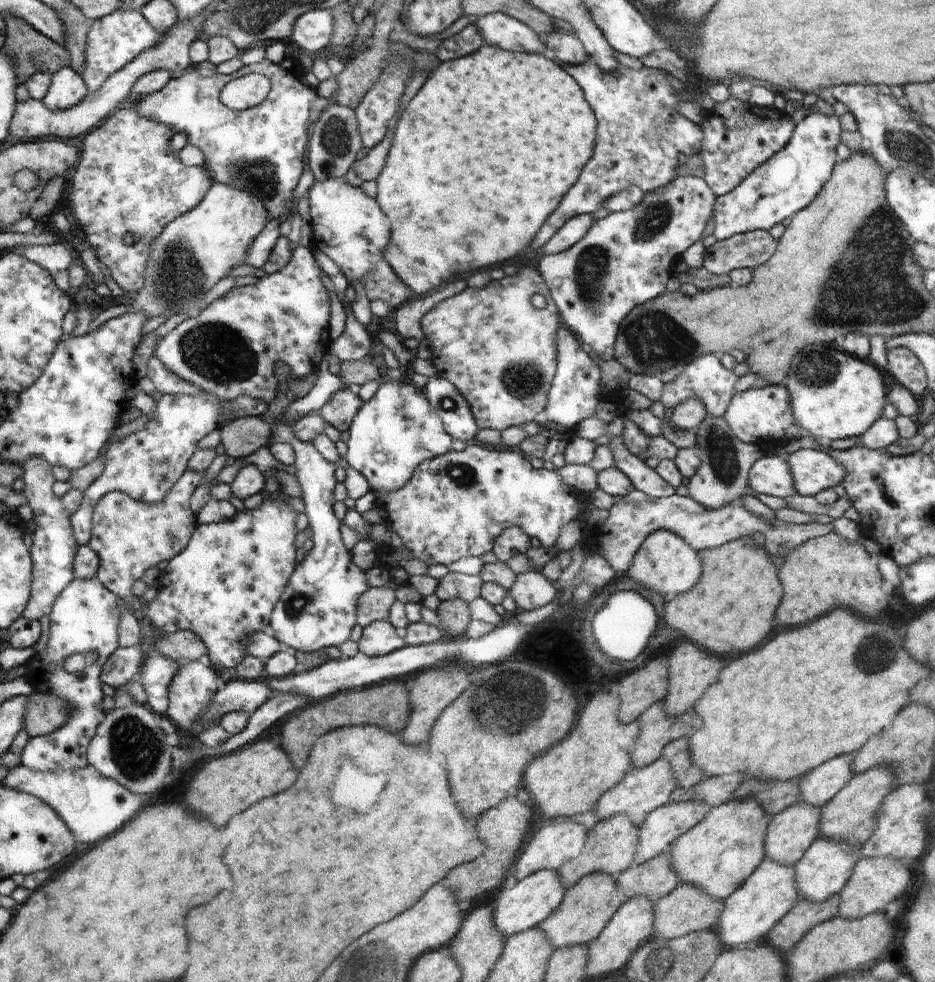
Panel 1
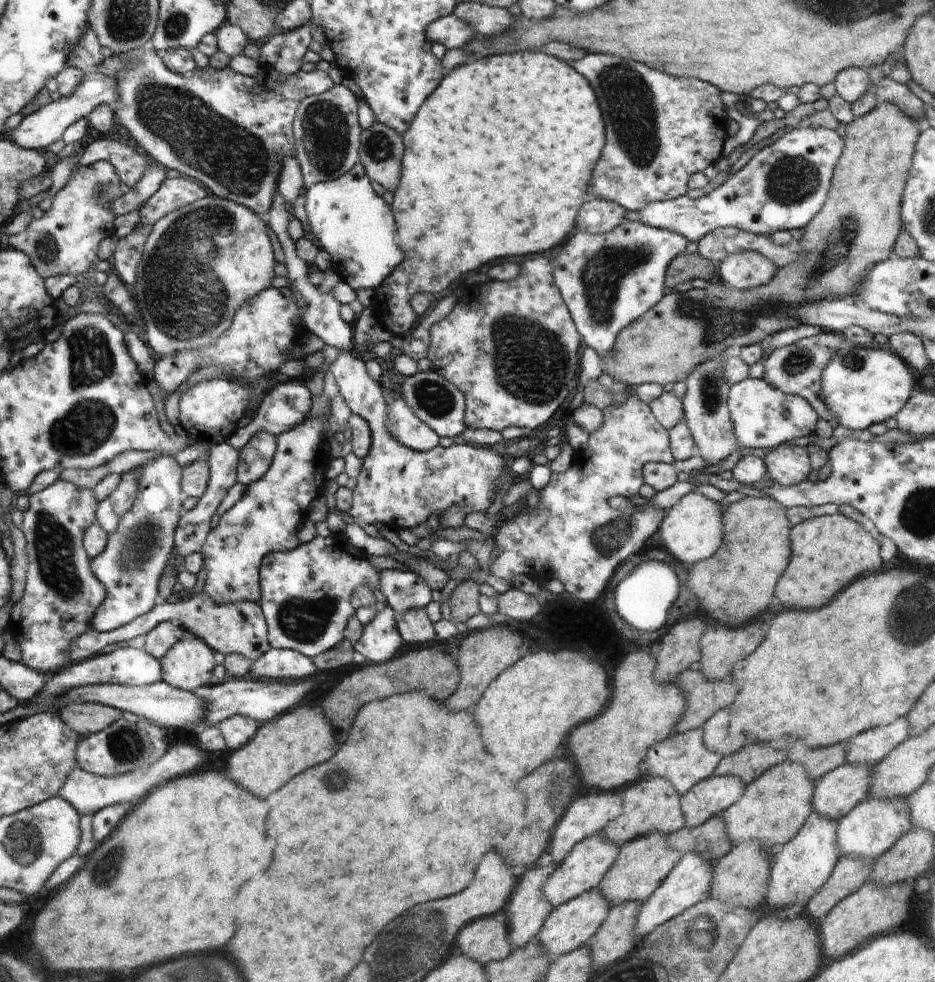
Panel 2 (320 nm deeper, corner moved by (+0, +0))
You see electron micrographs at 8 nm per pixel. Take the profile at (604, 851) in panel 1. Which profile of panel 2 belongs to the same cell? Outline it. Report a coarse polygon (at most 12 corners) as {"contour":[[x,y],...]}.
{"contour":[[650,777],[598,833],[618,843],[686,826],[682,794]]}

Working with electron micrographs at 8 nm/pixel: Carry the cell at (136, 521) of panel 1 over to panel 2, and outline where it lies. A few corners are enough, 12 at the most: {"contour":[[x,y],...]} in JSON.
{"contour":[[141,470],[98,502],[58,479],[23,513],[28,571],[7,630],[46,676],[104,602],[84,536],[110,536]]}

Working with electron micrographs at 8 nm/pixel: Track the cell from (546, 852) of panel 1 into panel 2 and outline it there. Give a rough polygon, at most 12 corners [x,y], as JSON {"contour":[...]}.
{"contour":[[620,791],[576,797],[548,846],[560,865],[623,811]]}

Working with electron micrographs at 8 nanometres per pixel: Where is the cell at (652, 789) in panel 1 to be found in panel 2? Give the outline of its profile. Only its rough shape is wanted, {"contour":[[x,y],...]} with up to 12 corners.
{"contour":[[702,728],[674,732],[649,748],[647,776],[683,795],[714,775],[723,756]]}

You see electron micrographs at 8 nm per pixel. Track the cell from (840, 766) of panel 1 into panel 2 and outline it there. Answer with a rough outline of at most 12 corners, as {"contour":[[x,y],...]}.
{"contour":[[909,718],[849,739],[848,763],[870,766],[911,734]]}

